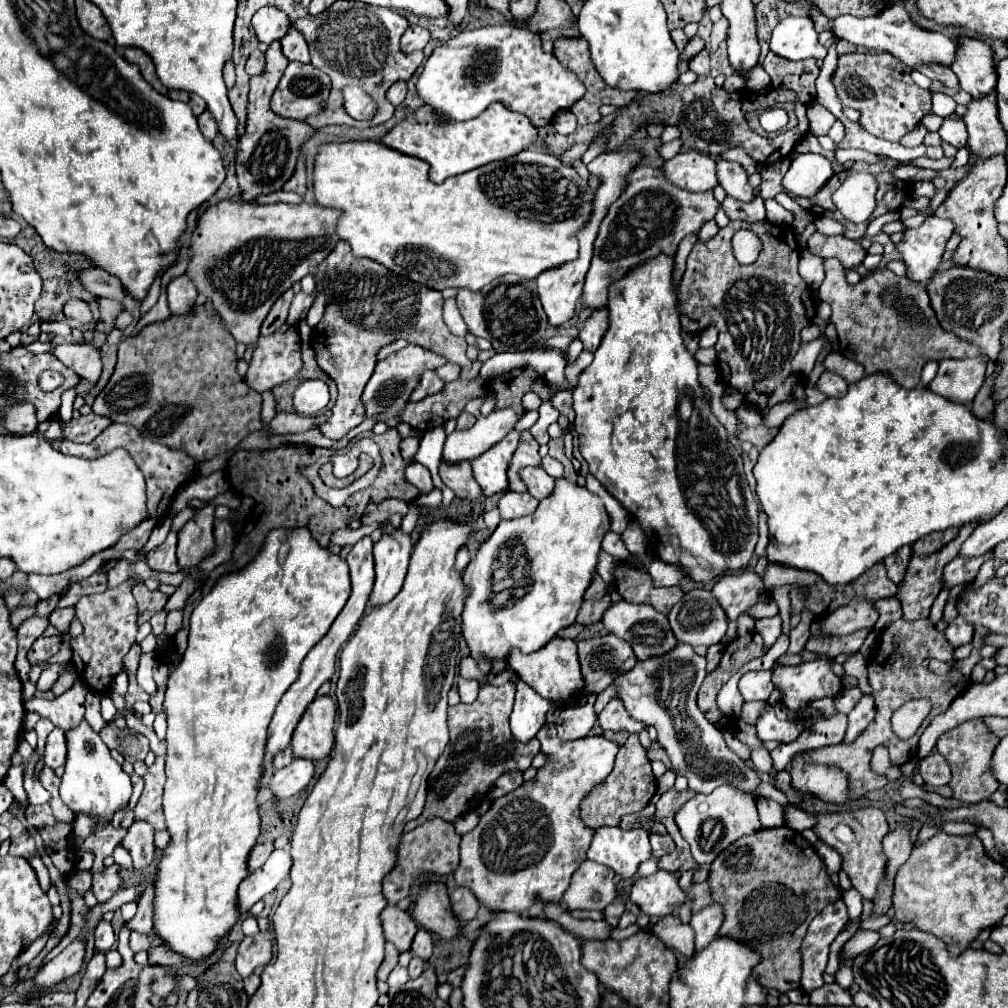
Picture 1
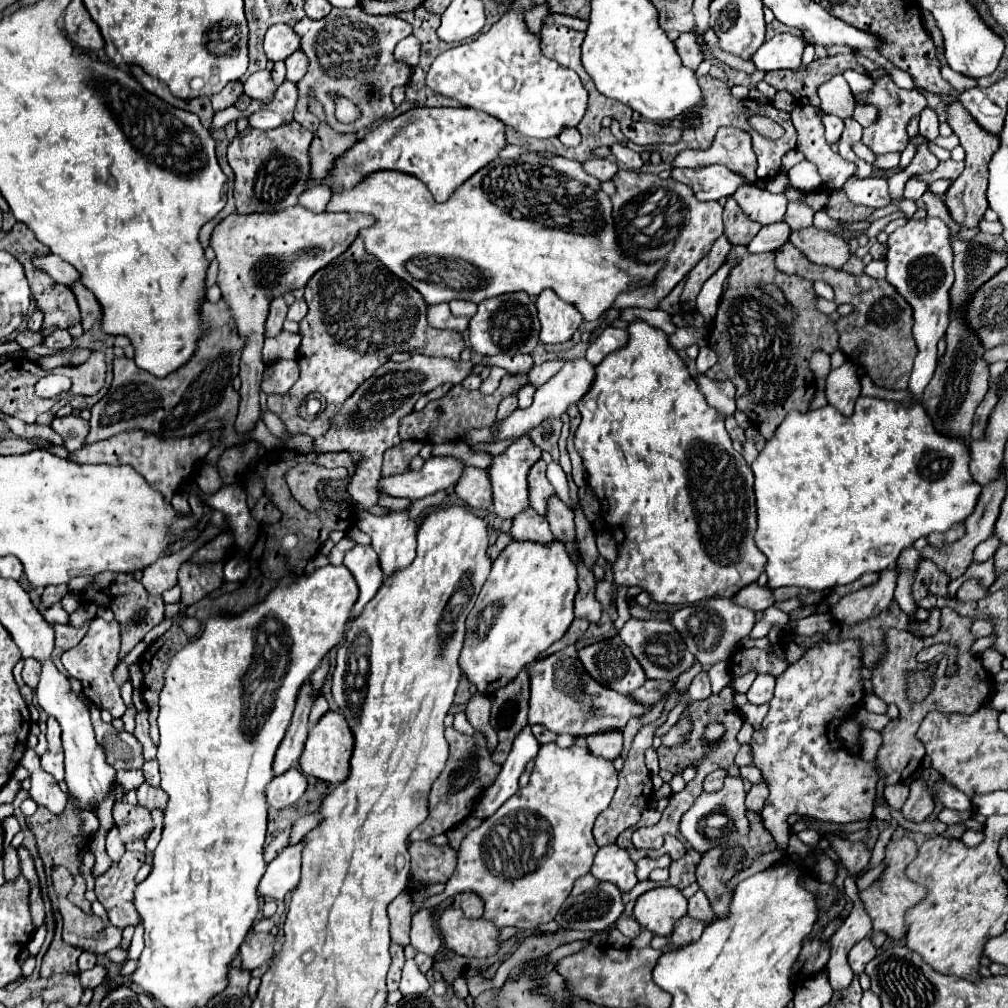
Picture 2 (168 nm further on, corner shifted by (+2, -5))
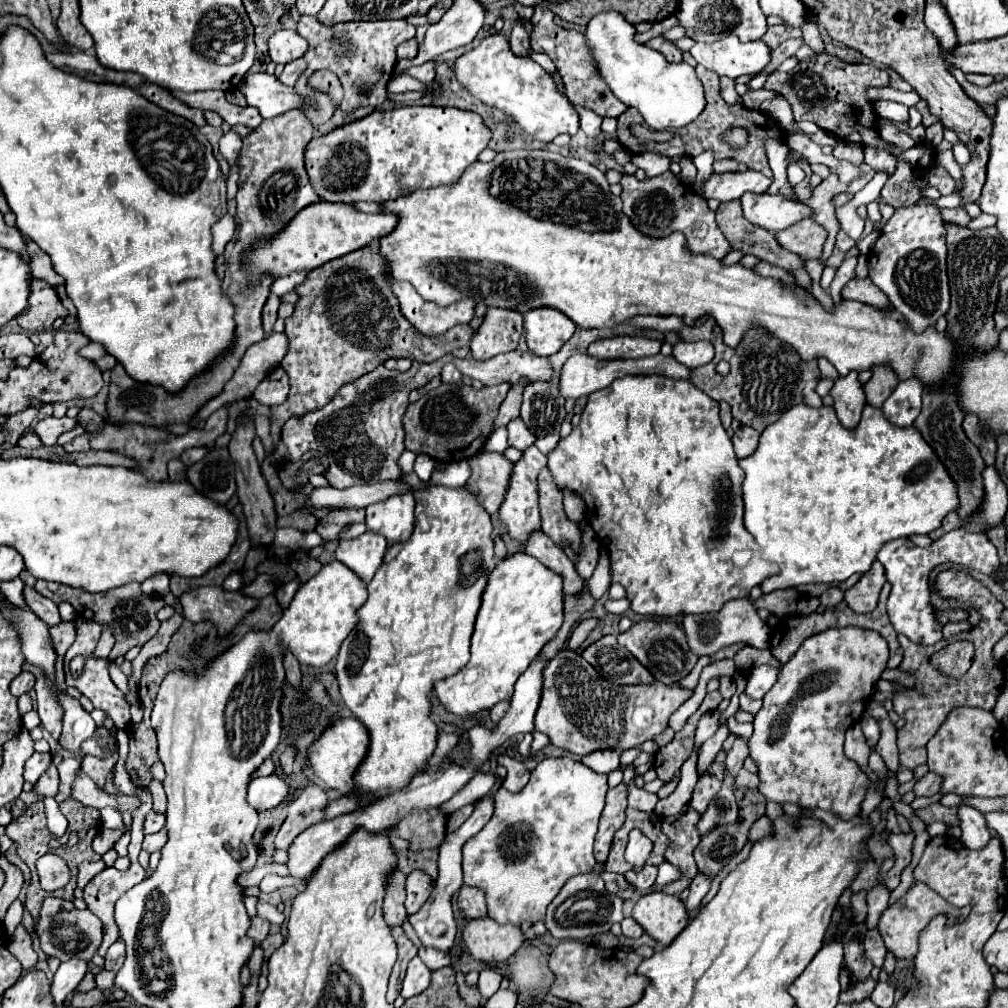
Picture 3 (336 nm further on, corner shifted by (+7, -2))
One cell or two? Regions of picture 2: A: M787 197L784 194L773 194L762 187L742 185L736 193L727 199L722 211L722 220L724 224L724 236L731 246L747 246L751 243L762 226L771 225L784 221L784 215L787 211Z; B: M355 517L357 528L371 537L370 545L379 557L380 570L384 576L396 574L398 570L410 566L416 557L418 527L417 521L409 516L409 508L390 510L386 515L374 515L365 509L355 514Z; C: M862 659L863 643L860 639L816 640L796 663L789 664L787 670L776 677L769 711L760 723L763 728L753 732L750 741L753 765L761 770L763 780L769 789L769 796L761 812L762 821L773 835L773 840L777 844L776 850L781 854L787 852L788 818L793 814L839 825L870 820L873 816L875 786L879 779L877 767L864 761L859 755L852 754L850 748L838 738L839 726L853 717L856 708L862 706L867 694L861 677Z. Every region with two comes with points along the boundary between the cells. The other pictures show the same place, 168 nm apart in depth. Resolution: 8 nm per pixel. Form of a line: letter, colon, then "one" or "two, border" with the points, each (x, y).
A: two, border (732, 196), (738, 207), (761, 226)
B: one
C: one

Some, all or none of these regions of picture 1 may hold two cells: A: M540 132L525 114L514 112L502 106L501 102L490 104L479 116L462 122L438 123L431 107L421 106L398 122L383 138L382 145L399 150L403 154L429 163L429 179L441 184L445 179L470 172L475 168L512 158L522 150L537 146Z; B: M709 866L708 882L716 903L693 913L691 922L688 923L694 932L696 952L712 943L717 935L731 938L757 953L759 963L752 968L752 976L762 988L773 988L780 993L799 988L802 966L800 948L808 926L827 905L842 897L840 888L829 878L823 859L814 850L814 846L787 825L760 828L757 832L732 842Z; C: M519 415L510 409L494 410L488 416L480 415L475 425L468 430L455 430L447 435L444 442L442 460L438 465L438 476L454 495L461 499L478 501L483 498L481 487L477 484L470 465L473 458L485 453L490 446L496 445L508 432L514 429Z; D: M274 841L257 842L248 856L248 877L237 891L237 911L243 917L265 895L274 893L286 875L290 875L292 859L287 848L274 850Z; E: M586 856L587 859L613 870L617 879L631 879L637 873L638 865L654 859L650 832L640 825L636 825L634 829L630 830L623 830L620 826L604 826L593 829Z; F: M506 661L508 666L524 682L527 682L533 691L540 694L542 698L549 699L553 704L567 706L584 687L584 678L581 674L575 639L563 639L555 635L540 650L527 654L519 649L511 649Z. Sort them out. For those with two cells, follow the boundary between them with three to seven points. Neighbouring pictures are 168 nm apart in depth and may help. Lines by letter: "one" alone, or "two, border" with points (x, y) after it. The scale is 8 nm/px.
A: one
B: two, border (715, 903), (723, 911), (718, 934)
C: two, border (442, 459), (444, 458), (452, 462), (460, 460), (469, 461)
D: two, border (274, 850), (259, 867), (249, 873)
E: one
F: one

